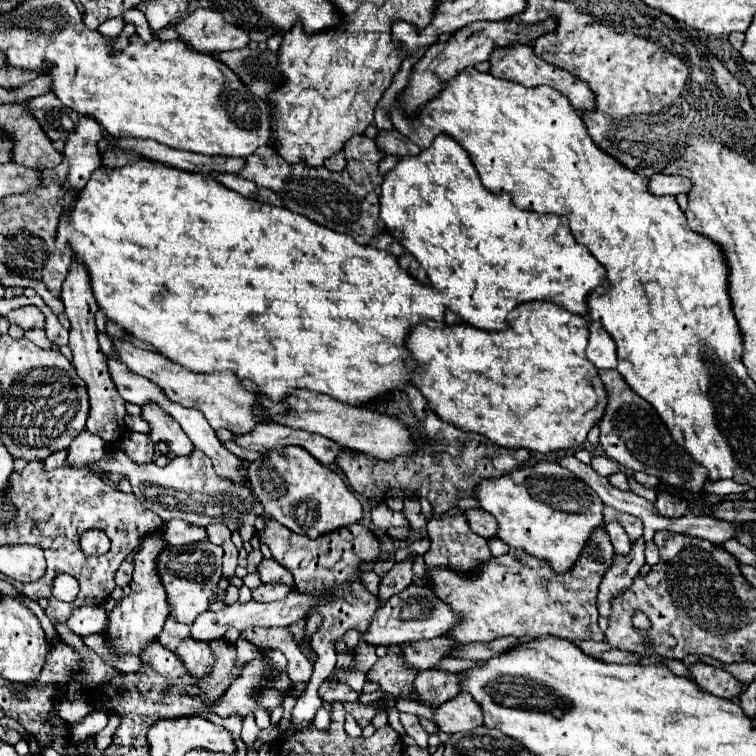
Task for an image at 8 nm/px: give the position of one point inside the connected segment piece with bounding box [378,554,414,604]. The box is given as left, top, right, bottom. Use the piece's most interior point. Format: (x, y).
(401, 575)

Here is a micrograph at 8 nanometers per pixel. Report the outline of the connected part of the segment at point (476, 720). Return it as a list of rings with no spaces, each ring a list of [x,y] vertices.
[[[460,692],[460,696],[436,708],[434,722],[442,732],[456,734],[456,732],[468,732],[472,728],[482,726],[484,716],[480,704],[476,704],[476,700],[468,696],[468,692]]]

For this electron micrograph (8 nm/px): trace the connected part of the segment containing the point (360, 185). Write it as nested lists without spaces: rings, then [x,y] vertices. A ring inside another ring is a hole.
[[[362,134],[362,152],[360,156],[348,154],[348,166],[342,172],[330,172],[324,166],[308,166],[304,162],[288,164],[280,158],[270,146],[258,148],[256,156],[248,156],[244,172],[240,172],[246,180],[260,184],[262,188],[270,188],[284,196],[284,208],[302,214],[316,224],[332,228],[334,232],[350,234],[356,242],[368,244],[374,236],[386,230],[380,220],[380,184],[384,180],[378,174],[378,162],[384,158],[384,152]]]

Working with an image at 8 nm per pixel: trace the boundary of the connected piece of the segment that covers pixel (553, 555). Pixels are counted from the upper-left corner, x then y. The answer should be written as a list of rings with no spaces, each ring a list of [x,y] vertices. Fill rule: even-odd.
[[[540,462],[534,468],[526,466],[502,478],[482,480],[476,488],[476,500],[498,520],[502,542],[546,560],[556,574],[570,572],[590,534],[606,526],[600,496],[556,462]]]

